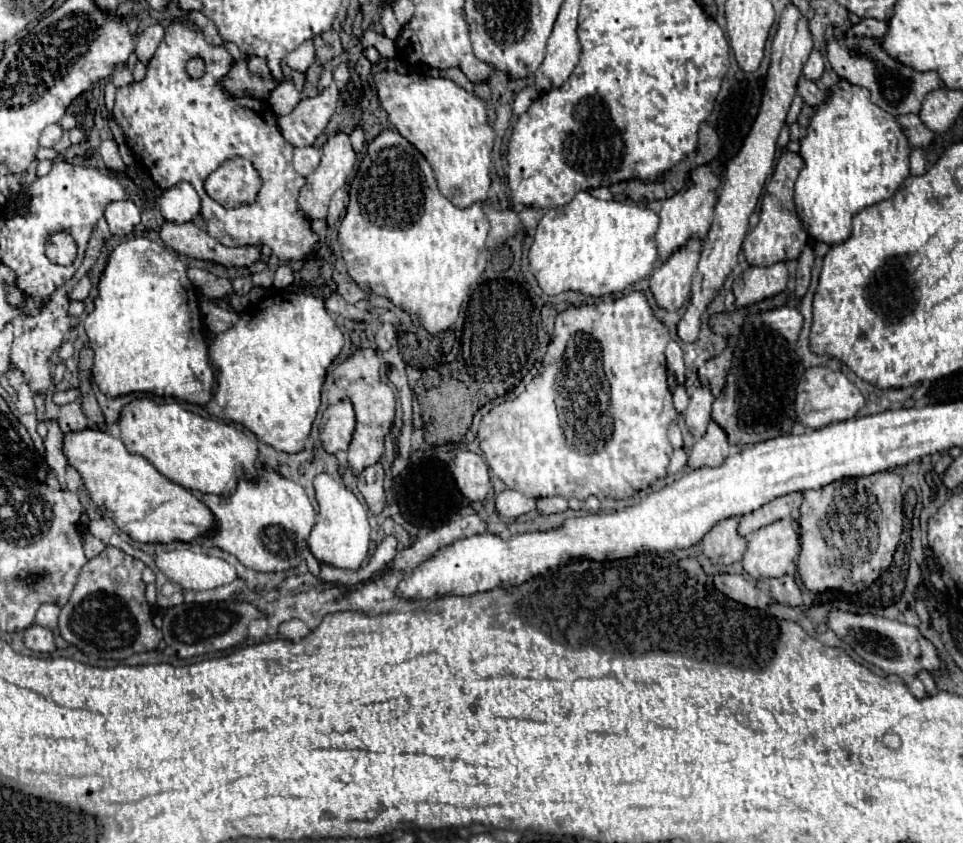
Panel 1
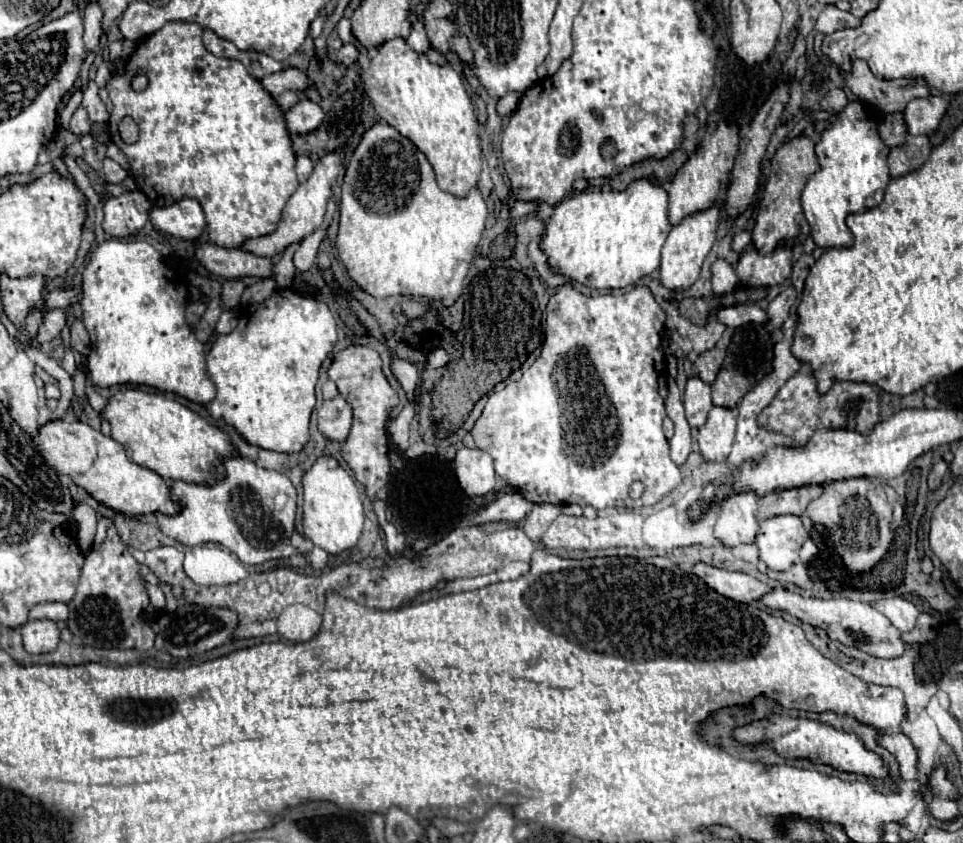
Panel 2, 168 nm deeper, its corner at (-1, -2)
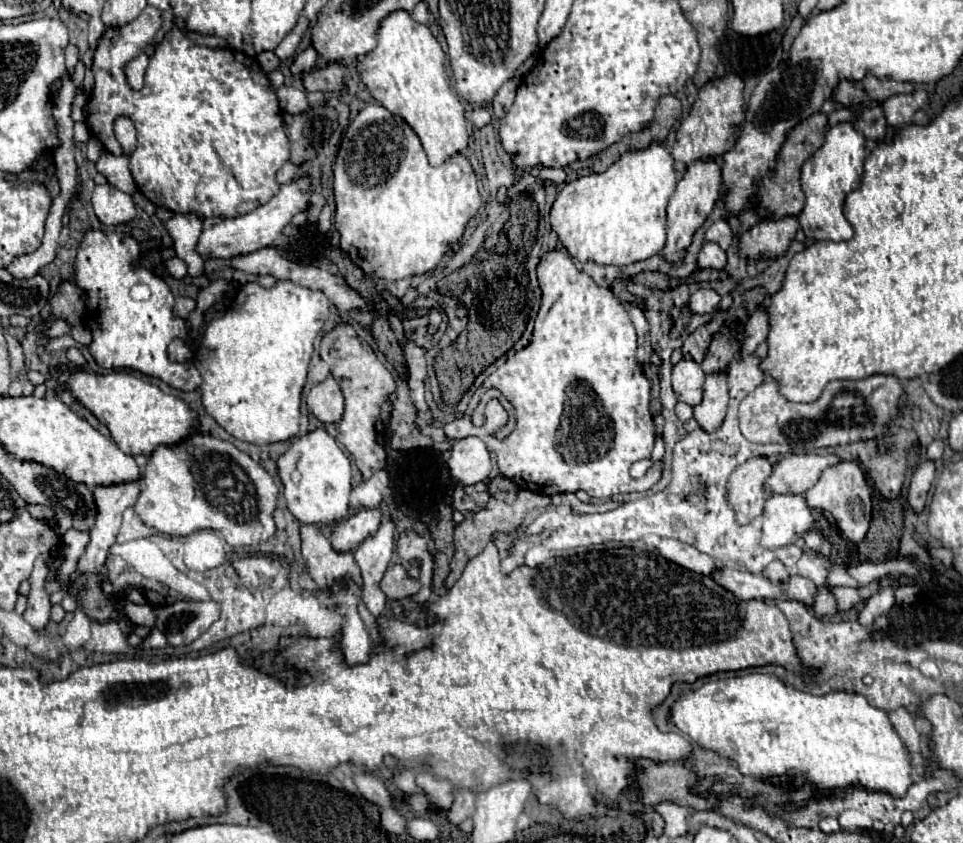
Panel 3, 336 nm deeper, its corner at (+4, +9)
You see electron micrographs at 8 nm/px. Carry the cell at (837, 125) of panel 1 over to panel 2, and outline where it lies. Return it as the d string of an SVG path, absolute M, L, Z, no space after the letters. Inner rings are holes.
M849 102L847 108L839 112L837 120L823 132L815 152L823 170L817 170L807 180L801 194L801 206L811 226L811 236L821 248L849 248L853 236L845 226L845 218L853 212L875 208L883 200L885 186L891 180L887 168L889 148L879 138L877 122L865 116L865 106Z

